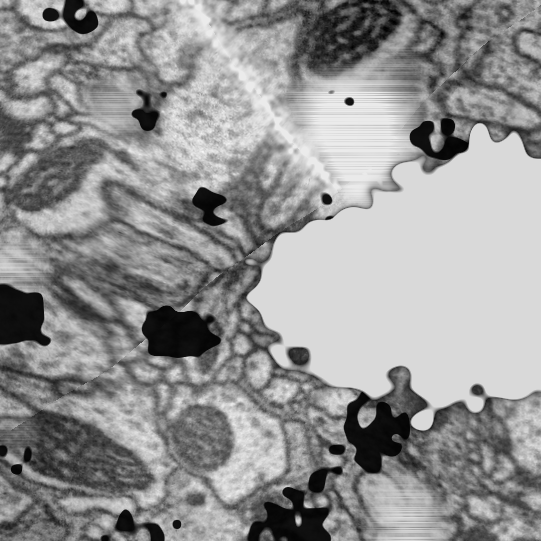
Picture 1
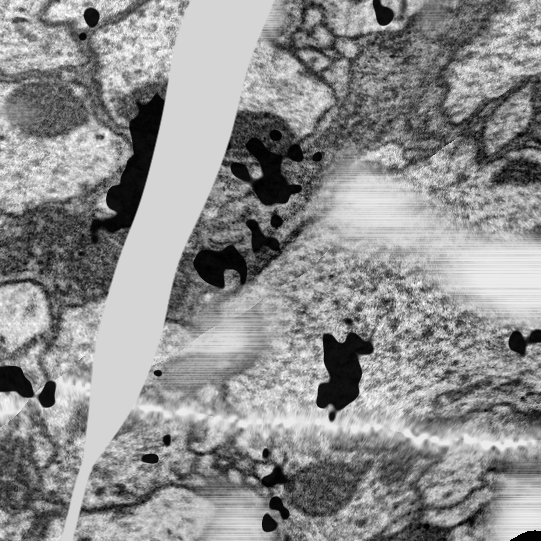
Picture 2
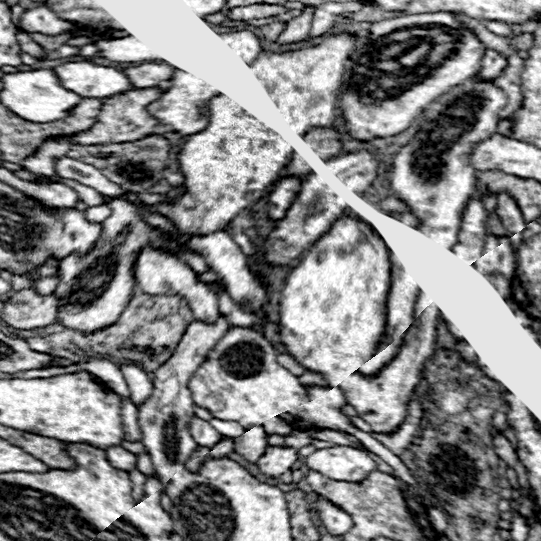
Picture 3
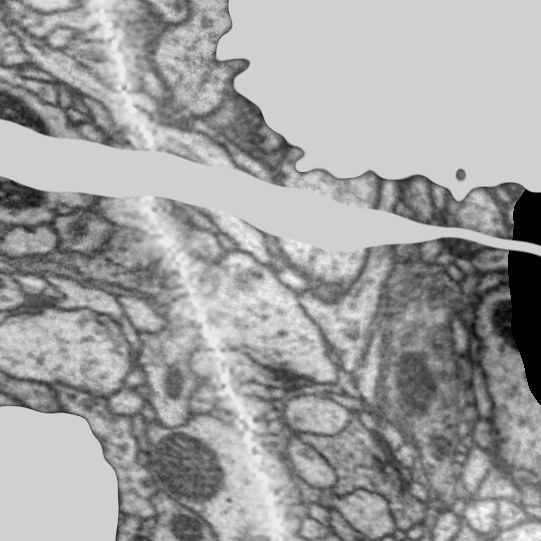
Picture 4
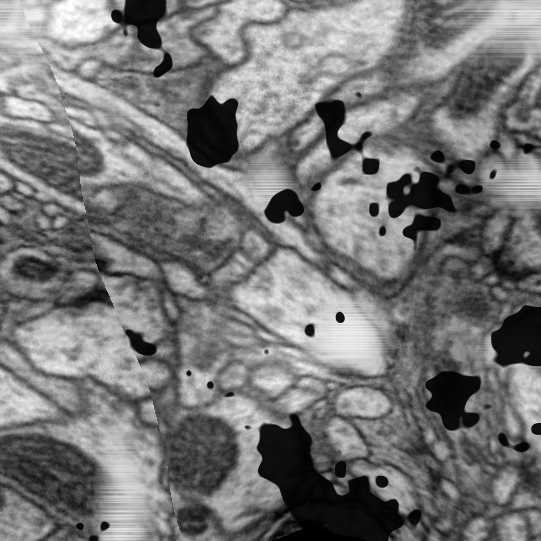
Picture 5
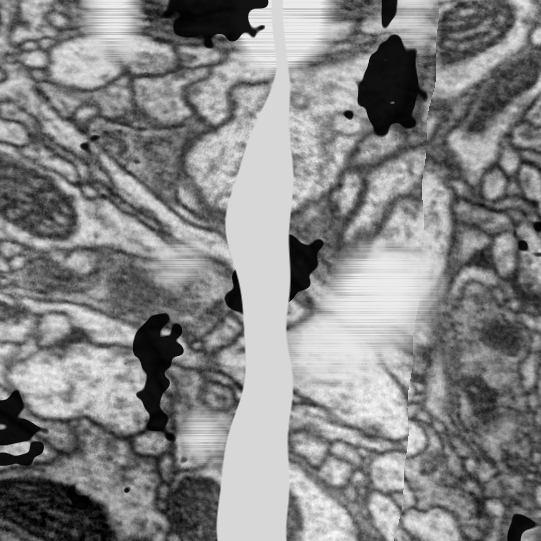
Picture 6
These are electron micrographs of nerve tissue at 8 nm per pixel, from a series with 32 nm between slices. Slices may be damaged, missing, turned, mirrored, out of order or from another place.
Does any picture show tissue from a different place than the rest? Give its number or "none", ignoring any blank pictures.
2

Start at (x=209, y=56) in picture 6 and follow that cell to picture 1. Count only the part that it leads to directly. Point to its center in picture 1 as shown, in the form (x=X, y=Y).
(x=145, y=5)

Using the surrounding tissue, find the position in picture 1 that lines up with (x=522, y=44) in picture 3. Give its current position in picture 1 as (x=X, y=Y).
(x=461, y=15)

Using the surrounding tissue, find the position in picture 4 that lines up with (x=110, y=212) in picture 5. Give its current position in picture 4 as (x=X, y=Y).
(x=53, y=246)

